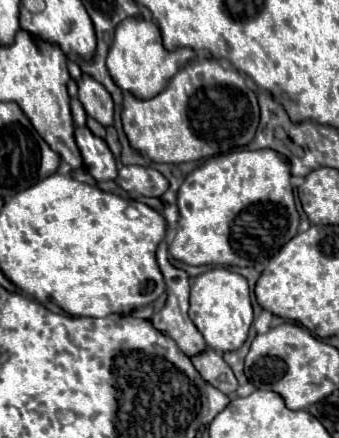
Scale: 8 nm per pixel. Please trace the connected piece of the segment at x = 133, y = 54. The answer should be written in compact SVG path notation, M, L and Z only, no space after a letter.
M126 18L122 24L118 24L116 34L114 34L114 44L108 52L106 66L114 82L122 88L132 92L136 98L154 98L162 88L168 84L168 80L184 68L192 58L196 56L194 50L190 48L178 48L178 50L166 50L162 46L162 36L160 30L154 22L142 20L142 18Z

